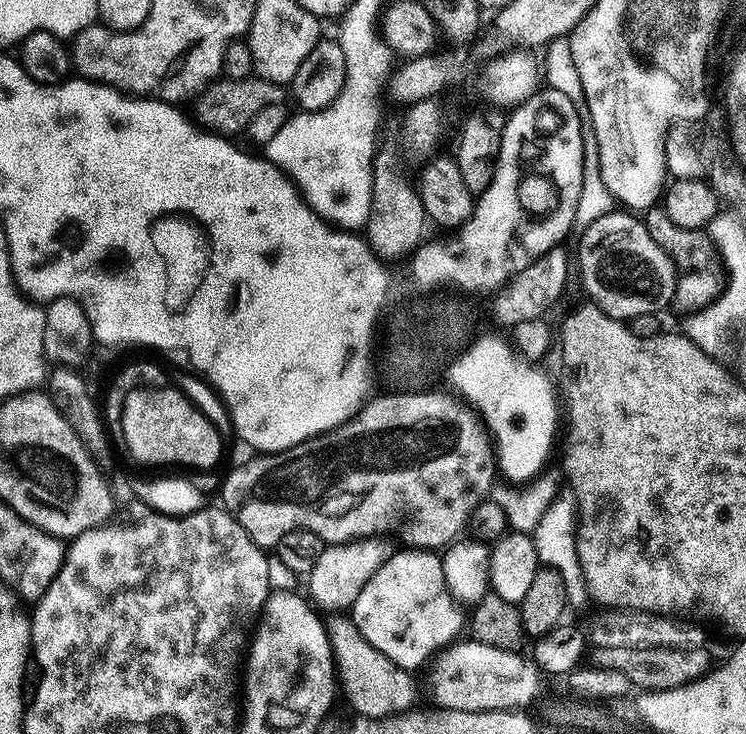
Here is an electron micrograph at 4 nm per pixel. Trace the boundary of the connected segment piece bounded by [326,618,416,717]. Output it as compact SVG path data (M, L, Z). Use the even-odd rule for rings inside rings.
M351 618L344 620L328 620L329 644L332 647L335 677L339 691L348 699L356 716L395 716L398 712L409 711L416 700L416 690L407 671L397 666L386 654L374 650L366 638L354 626Z

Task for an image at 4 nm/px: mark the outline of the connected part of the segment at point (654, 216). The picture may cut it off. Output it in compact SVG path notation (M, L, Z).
M653 206L642 216L646 230L650 230L650 238L662 246L662 250L676 265L676 289L671 307L677 308L680 314L687 314L702 310L714 302L724 291L726 268L722 263L713 240L704 230L686 230L664 213L663 207Z

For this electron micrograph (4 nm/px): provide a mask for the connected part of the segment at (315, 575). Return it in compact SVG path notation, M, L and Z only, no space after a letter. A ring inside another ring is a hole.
M375 534L349 539L341 544L327 545L306 577L309 592L307 595L313 601L318 600L322 604L329 604L332 608L351 609L358 594L362 594L362 586L366 586L366 582L389 558L390 547L388 548L384 540L386 539Z

